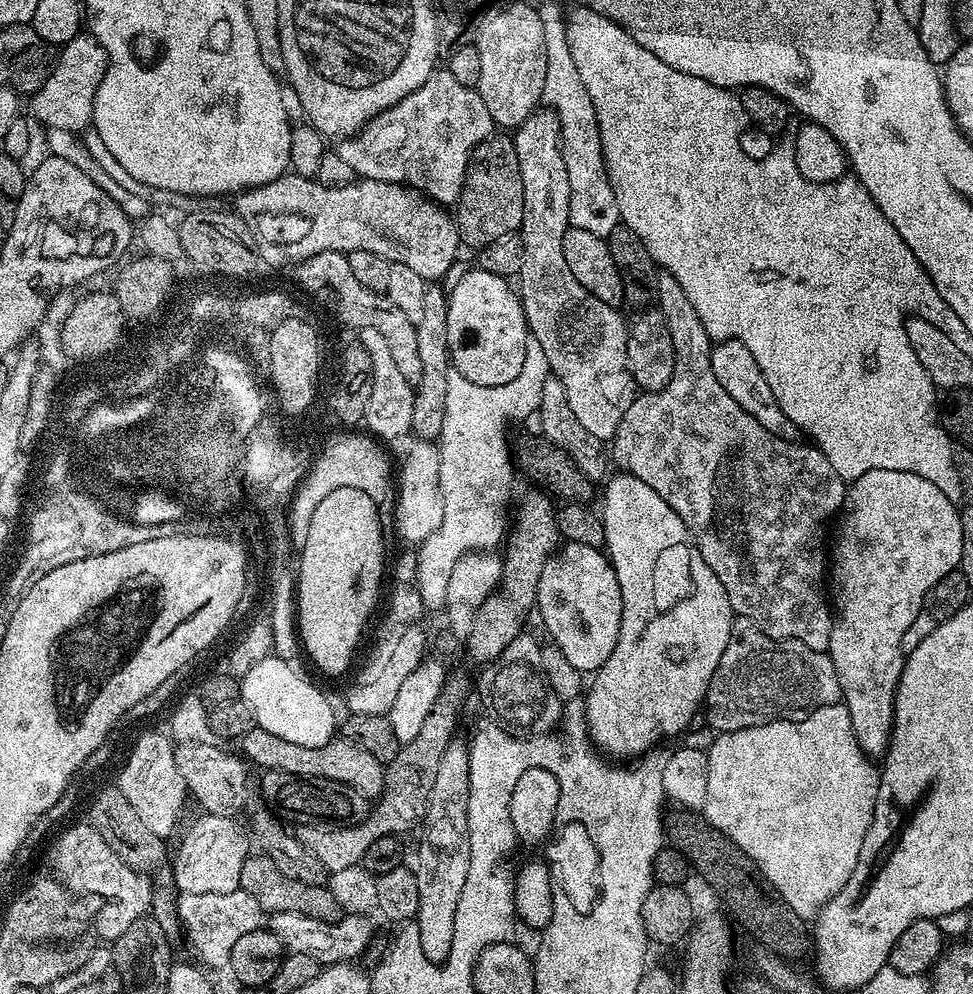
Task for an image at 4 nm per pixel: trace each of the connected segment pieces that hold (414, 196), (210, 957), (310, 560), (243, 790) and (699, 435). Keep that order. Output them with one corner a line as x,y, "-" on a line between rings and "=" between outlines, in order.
285,174
274,182
266,182
239,193
235,200
234,211
252,231
263,263
265,260
268,264
295,266
323,252
347,254
354,250
370,250
370,254
378,254
402,266
410,266
410,270
417,272
426,282
440,282
451,270
456,260
456,251
462,248
460,229
456,227
455,219
449,213
447,216
444,213
447,211
436,201
429,200
423,192
406,188
402,184
361,179
346,186
331,188
311,176
=
242,891
230,894
179,893
176,897
176,915
179,927
188,935
188,940
196,951
195,959
208,970
227,969
230,950
234,950
234,945
246,934
250,934
250,930
258,930
266,920
262,906
258,906
250,894
=
344,488
344,492
331,491
311,515
307,549
304,557
298,560
298,571
294,576
298,639
318,671
328,676
340,676
351,666
360,635
376,608
376,599
379,596
381,599
380,579
384,571
386,565
380,560
380,528
376,524
376,512
372,512
372,504
368,504
368,496
348,492
348,488
=
180,742
175,745
178,774
182,774
185,789
201,804
203,811
209,816
235,817
236,812
244,808
244,799
248,796
249,765
235,751
227,752
216,742
189,743
=
667,274
660,276
656,300
658,301
658,310
664,315
664,321
670,330
670,338
674,342
674,354
676,355
674,372
670,382
661,392
641,391
636,399
630,402
630,408
626,410
626,414
622,414
622,422
618,422
618,430
611,438
611,459
614,461
615,467
617,464
617,469
627,470
631,476
637,476
642,482
646,482
646,486
650,486
650,490
654,490
654,494
662,497
672,507
674,514
678,514
678,518
682,518
682,522
687,526
688,533
691,534
696,549
702,554
706,566
710,566
710,570
714,570
718,582
722,582
722,586
726,590
726,598
730,598
730,606
736,616
746,617
750,622
754,622
754,626
758,626
758,630
762,630
775,640
797,640
810,646
810,650
827,652
834,616
830,611
829,601
828,604
824,601
824,592
826,596
826,540
824,544
824,531
828,528
828,519
832,515
833,519
844,507
846,482
837,474
834,466
830,466
830,462
819,450
812,446
803,448
800,442
784,440
782,437
774,435
770,430
766,430
766,426
762,426
753,416
746,414
746,410
742,410
742,406
738,406
738,402
734,402
734,398
730,398
730,394
726,394
726,390
722,390
722,386
718,386
718,380
714,378
712,370
714,341
706,334
698,314
690,306
690,300
686,298
686,294
682,294
682,286
678,286
674,277

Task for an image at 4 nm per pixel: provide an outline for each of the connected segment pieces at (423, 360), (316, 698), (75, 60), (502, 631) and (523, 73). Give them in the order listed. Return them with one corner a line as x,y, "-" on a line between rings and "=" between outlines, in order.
430,284
426,290
422,321
415,324
415,346
420,364
420,379
415,387
414,416
412,432
424,440
435,441
441,432
445,412
444,355
448,353
446,338
447,293
441,285
=
271,654
251,666
248,673
239,677
240,699
250,706
256,719
256,727
282,738
282,742
294,742
294,746
321,748
338,732
338,720
332,713
332,704
296,669
295,663
=
79,34
73,38
68,44
65,44
63,47
59,49
58,55
55,57
54,63
52,65
52,71
49,72
48,77
46,78
46,82
37,92
31,93
30,100
32,100
32,112
36,115
36,120
40,124
44,124
43,127
45,129
49,128
57,128
58,130
70,130
71,132
75,132
77,134
83,133
83,128
86,129
91,125
92,115
94,114
94,94
98,94
98,86
102,86
102,78
106,74
106,70
108,69
108,55
106,54
106,50
98,43
91,34
=
529,496
527,503
515,509
516,525
511,525
503,545
502,563
504,569
500,575
500,586
492,595
482,602
482,606
474,614
474,622
470,626
470,634
466,641
468,656
476,666
484,666
500,656
516,636
521,635
528,615
533,615
536,595
538,594
538,578
542,578
542,566
556,551
562,537
556,527
557,511
551,508
549,500
544,496
=
508,2
501,3
499,8
492,8
486,14
486,18
482,18
482,26
478,30
476,39
474,41
476,49
478,50
478,59
482,74
480,75
480,83
478,91
482,102
486,102
486,110
490,110
490,118
493,125
499,126
509,130
515,130
520,127
520,124
530,116
532,112
537,111
541,107
544,99
544,87
546,86
546,38
542,38
542,18
539,11
535,7
531,8
528,4
508,4

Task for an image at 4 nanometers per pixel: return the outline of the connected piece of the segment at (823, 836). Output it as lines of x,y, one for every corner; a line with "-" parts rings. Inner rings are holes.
831,704
822,706
804,720
771,720
769,724
762,726
750,726
733,732
722,732
713,739
707,754
706,802
702,815
719,832
726,834
726,838
730,838
730,842
734,842
734,846
738,846
738,850
742,850
742,854
746,854
756,863
756,869
766,878
766,882
770,882
772,889
784,899
786,906
790,906
790,910
794,910
794,914
798,914
805,922
811,921
818,915
824,904
830,902
830,898
834,894
838,894
838,890
842,890
842,886
846,886
846,882
850,882
850,874
854,874
858,854
862,854
862,842
866,842
866,834
872,825
880,789
880,774
877,765
872,765
875,763
865,756
864,751
860,748
854,730
848,722
847,710
843,706

